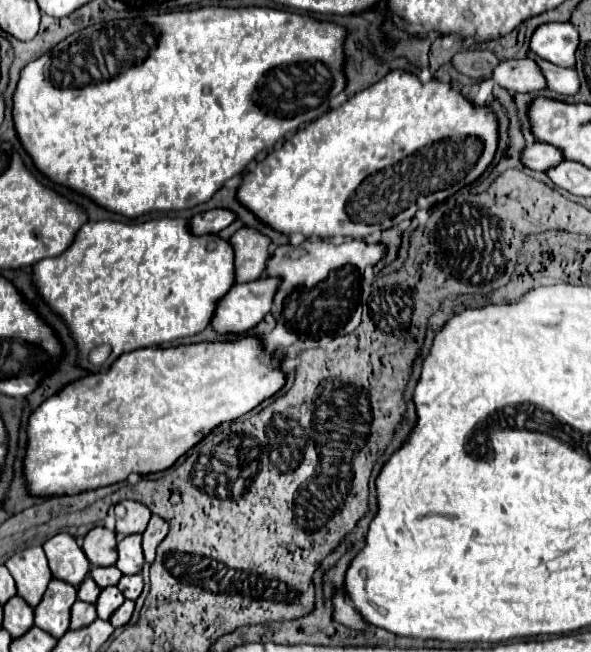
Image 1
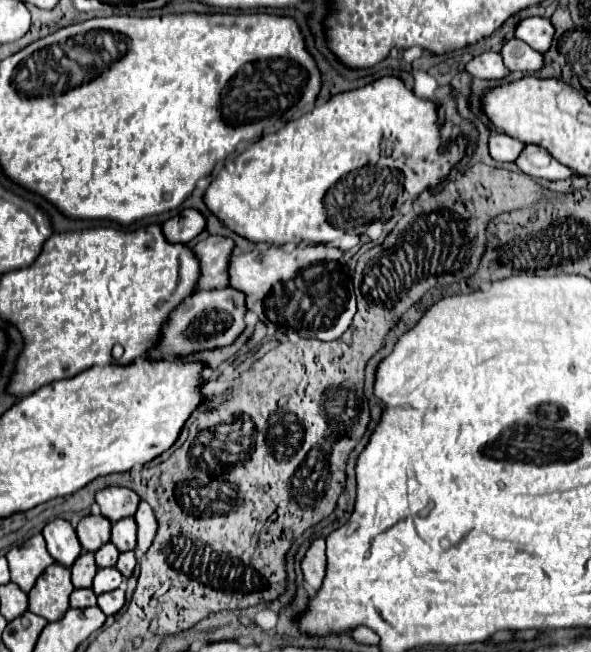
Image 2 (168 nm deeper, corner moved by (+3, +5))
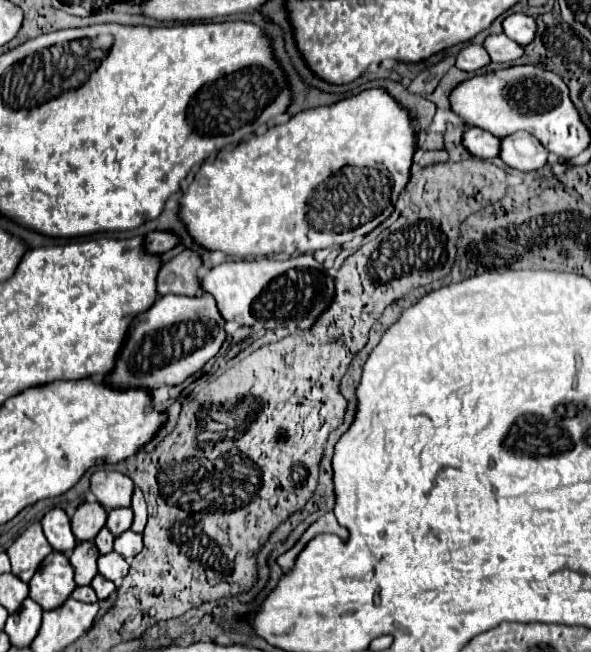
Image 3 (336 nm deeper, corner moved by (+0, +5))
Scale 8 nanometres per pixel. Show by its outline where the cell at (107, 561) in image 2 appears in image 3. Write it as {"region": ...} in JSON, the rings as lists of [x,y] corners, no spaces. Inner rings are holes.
{"region":[[[103,527],[101,531],[99,531],[99,535],[97,535],[97,539],[95,539],[95,545],[99,547],[99,551],[101,553],[111,553],[113,551],[113,533],[107,529],[107,527]]]}

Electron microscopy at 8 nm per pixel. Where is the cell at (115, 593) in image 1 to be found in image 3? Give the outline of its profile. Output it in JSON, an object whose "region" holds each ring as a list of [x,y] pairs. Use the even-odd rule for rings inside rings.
{"region":[[[111,551],[109,555],[99,555],[97,567],[99,567],[99,573],[103,577],[107,577],[109,581],[117,581],[117,579],[125,577],[129,571],[129,563],[115,551]]]}

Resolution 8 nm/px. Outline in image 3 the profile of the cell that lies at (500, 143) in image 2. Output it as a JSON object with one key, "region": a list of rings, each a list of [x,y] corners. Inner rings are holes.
{"region":[[[463,127],[463,139],[461,145],[473,155],[491,159],[499,155],[499,139],[491,135],[489,131],[483,131],[479,127]]]}

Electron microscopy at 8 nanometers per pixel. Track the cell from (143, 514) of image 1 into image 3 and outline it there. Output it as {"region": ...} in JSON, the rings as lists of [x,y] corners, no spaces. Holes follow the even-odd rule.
{"region":[[[99,469],[91,475],[89,489],[105,509],[129,507],[133,495],[133,481],[119,471]]]}

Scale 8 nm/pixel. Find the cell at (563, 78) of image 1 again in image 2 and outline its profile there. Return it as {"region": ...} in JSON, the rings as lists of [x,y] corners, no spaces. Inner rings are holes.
{"region":[[[510,39],[502,47],[502,57],[504,57],[504,65],[510,71],[536,73],[536,71],[540,71],[546,65],[542,53],[534,51],[528,43],[522,43],[520,39]]]}

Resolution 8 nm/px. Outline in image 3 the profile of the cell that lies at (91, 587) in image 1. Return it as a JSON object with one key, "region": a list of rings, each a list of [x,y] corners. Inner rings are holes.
{"region":[[[93,541],[77,543],[77,547],[71,551],[69,561],[75,569],[77,585],[89,585],[91,579],[97,575],[97,557],[99,557],[99,551]]]}

